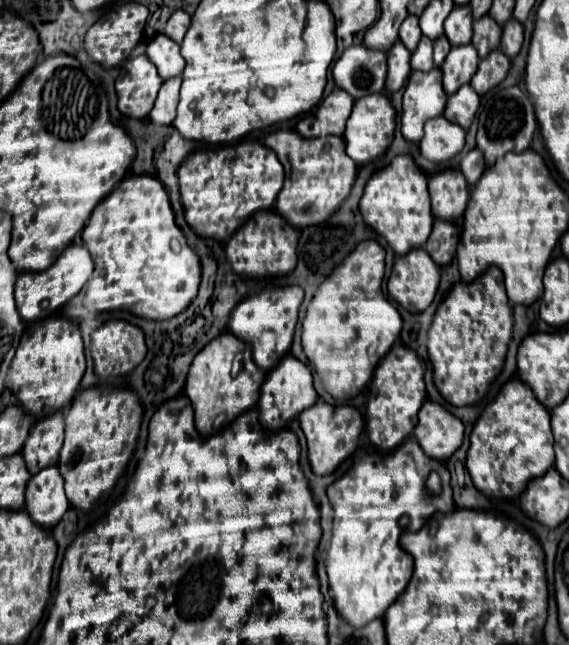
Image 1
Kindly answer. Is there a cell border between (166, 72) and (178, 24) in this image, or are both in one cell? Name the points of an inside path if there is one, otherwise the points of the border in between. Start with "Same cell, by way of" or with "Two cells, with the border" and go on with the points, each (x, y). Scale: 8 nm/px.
Two cells, with the border (164, 33), (166, 33), (166, 36), (169, 36), (172, 40), (174, 40), (174, 42), (177, 42), (179, 45), (181, 45)

